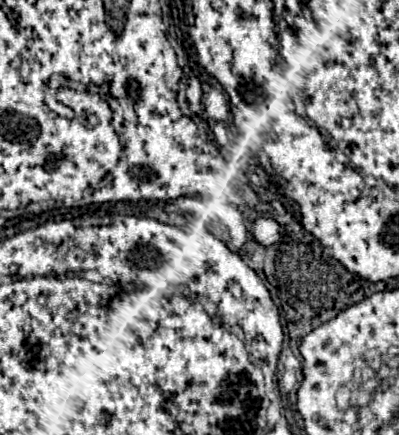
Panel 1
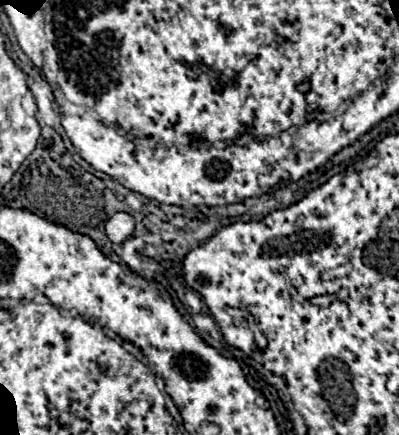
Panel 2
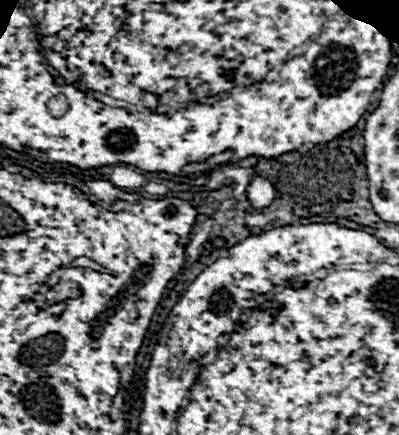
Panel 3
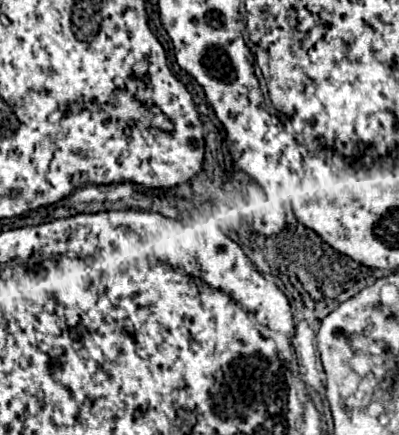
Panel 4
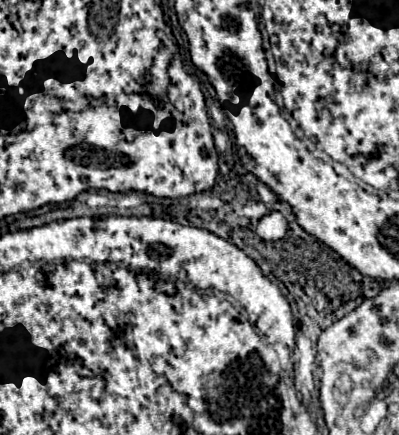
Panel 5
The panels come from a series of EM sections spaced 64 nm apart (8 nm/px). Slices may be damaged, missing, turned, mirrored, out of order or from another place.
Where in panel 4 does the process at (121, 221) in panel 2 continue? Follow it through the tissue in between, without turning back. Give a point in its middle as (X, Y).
(271, 219)

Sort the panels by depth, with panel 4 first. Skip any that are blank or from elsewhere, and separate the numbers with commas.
4, 5, 2, 3, 1

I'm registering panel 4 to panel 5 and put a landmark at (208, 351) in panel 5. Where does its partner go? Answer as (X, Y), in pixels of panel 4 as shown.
(210, 348)

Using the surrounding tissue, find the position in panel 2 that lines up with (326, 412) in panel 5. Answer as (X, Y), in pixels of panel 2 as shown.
(11, 68)

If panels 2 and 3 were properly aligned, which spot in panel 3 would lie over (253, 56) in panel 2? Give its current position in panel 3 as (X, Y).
(271, 408)

